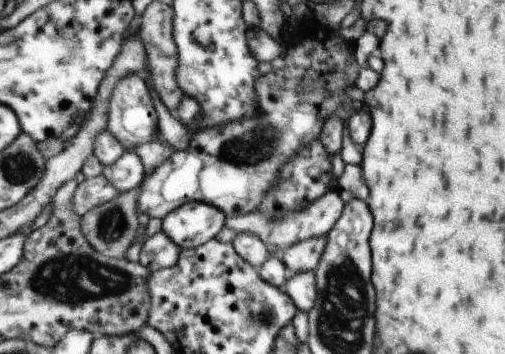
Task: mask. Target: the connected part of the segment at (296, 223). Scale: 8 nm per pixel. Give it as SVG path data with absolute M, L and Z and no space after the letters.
M338 188L328 190L323 197L313 201L307 209L297 213L285 213L284 217L272 219L265 213L257 211L246 215L227 217L227 226L234 228L237 232L256 234L266 244L277 244L285 248L295 245L296 242L304 241L313 237L327 237L336 228L337 221L344 213L344 198L341 198Z

